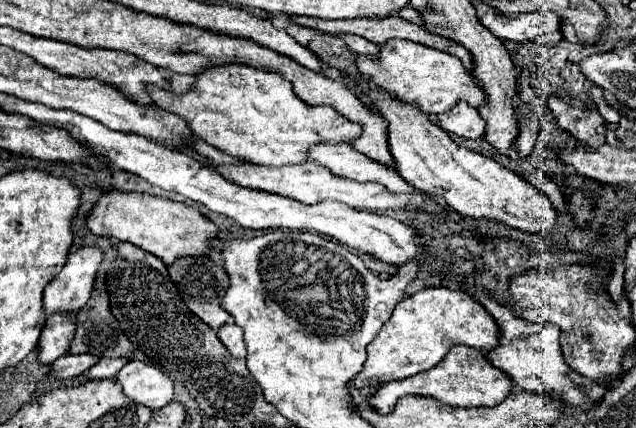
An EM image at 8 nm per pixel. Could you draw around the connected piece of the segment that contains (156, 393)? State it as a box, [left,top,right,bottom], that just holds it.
[115,361,173,411]

